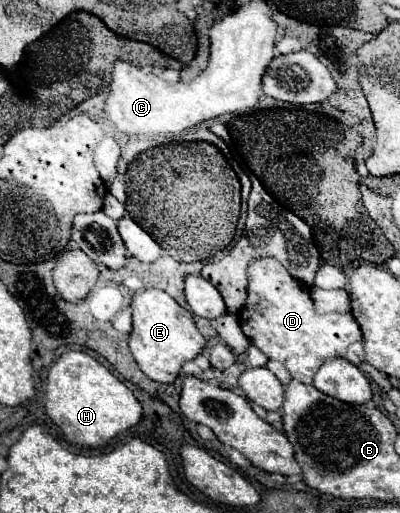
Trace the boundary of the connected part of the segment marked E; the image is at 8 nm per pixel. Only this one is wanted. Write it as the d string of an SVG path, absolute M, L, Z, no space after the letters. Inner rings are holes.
M146 289L132 299L132 333L128 337L130 351L140 371L156 383L172 383L182 365L204 347L204 337L196 329L190 311L180 307L168 293L160 289Z

